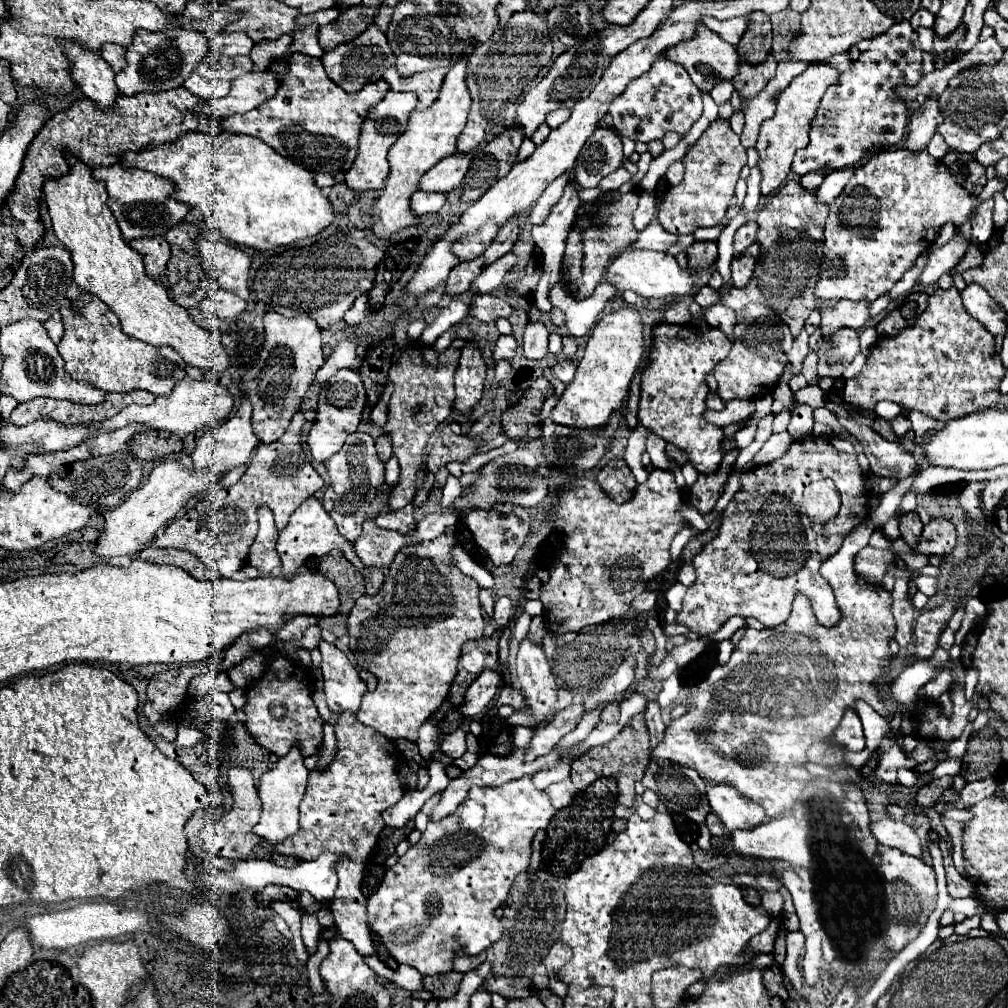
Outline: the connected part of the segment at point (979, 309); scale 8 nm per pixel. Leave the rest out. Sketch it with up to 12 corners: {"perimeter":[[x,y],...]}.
{"perimeter":[[967,284],[963,304],[991,334],[1005,334],[1005,310]]}

